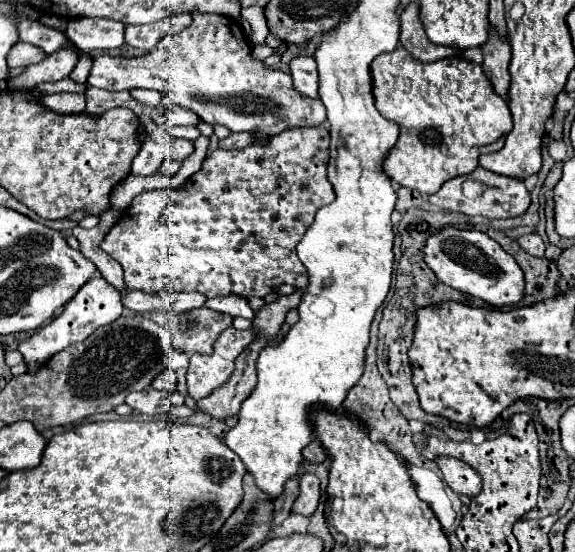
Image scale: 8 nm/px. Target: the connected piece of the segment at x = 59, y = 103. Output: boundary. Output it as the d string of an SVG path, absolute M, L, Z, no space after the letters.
M56 93L42 97L42 103L56 113L84 113L86 97L78 93Z

